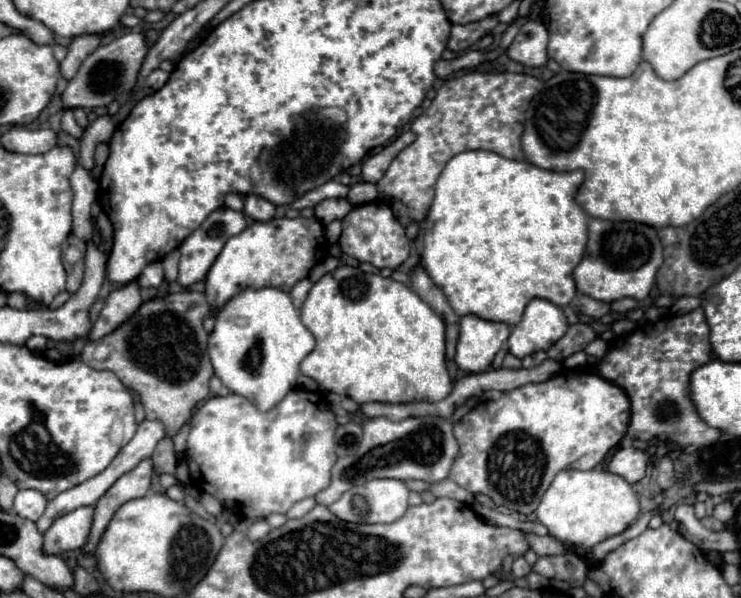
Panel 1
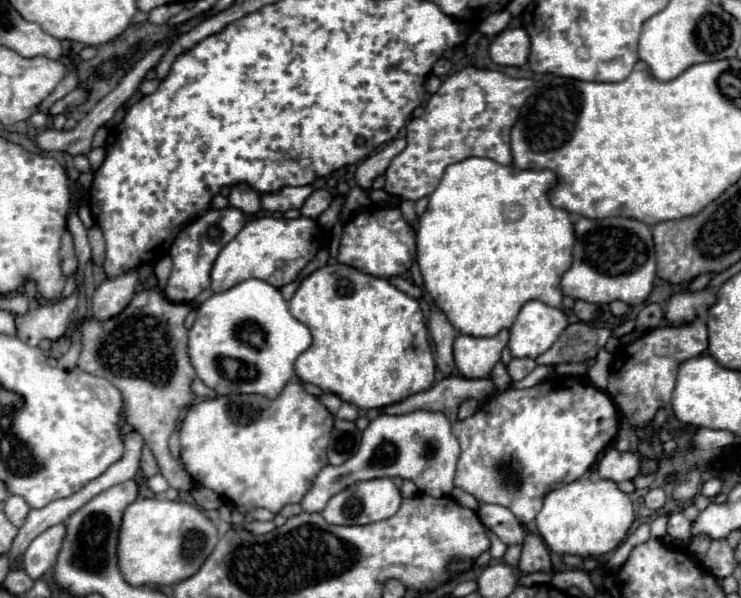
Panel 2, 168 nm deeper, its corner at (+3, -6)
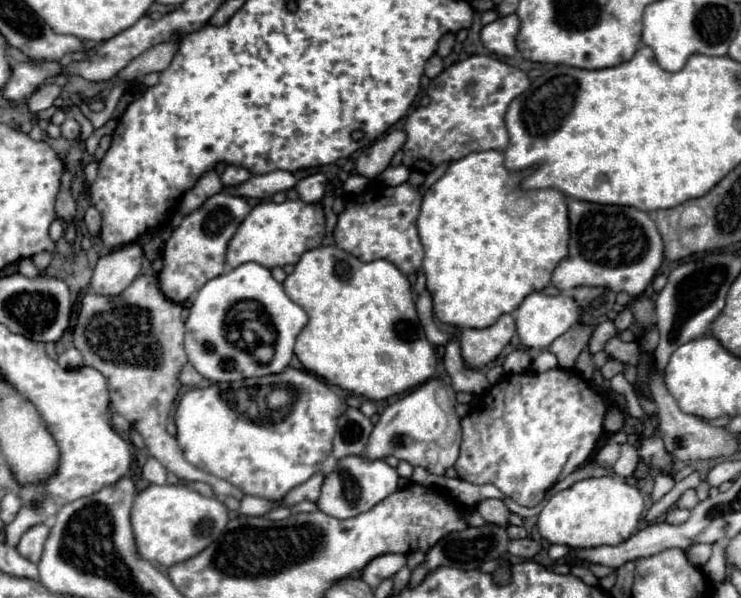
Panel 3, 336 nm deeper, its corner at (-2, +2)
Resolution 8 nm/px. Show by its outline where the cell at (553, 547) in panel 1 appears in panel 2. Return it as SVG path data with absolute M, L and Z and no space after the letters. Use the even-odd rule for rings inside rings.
M482 505L482 523L492 529L498 539L506 545L524 545L526 531L522 529L522 523L500 505Z

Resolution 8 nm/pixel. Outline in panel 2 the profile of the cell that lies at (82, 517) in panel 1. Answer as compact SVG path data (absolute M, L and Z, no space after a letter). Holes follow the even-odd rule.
M60 523L60 525L46 529L30 543L22 559L24 559L24 571L32 579L42 577L50 567L54 567L64 537L66 537L66 525Z

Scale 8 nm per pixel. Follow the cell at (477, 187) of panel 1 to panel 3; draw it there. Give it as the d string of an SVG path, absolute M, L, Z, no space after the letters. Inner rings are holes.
M481 151L481 153L469 153L467 157L453 161L449 165L449 169L445 171L445 175L439 179L441 181L441 195L437 195L437 191L433 191L433 195L429 195L429 215L419 215L417 219L417 233L421 239L421 245L425 249L425 259L423 259L423 273L427 279L427 291L431 293L431 301L433 301L433 313L441 323L453 325L453 327L473 327L473 329L481 329L481 327L489 327L489 323L495 323L501 315L511 313L515 307L521 305L521 301L533 293L533 291L541 291L543 287L549 285L549 275L553 273L553 267L557 267L557 263L565 257L567 251L567 241L569 241L569 217L567 217L567 203L565 203L565 195L559 193L557 189L537 189L537 191L529 191L523 193L525 197L529 197L529 207L525 207L525 211L517 211L519 205L523 205L523 201L519 201L521 189L517 187L517 175L509 175L509 171L505 171L503 165L503 153L499 151Z

